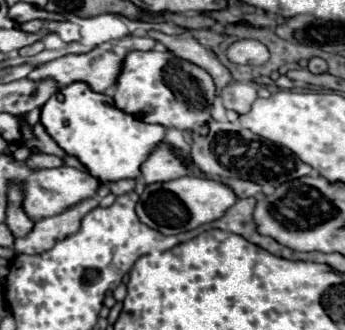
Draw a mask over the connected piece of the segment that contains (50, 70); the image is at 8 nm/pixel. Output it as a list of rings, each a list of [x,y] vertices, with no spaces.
[[[127,35],[123,39],[115,39],[115,41],[107,41],[103,45],[97,45],[89,53],[65,55],[65,57],[59,57],[55,61],[49,61],[45,65],[39,65],[37,69],[33,69],[29,73],[29,79],[37,81],[37,79],[53,77],[59,85],[71,85],[75,81],[85,81],[93,91],[105,93],[107,89],[115,89],[117,75],[121,75],[121,67],[125,63],[125,55],[129,55],[131,51],[151,51],[155,45],[157,45],[157,41],[151,39],[151,37],[133,37],[133,35]]]

